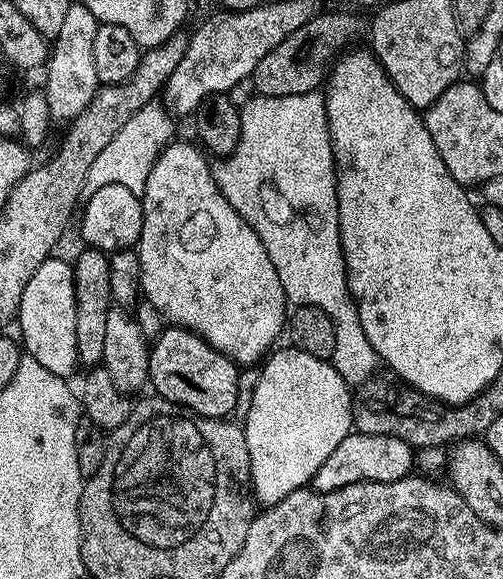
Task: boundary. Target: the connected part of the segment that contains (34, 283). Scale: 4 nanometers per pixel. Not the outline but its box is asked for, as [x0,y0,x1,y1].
[18,257,80,377]

